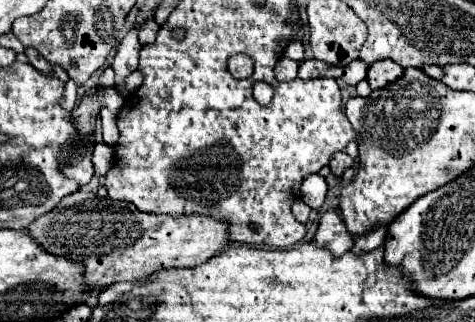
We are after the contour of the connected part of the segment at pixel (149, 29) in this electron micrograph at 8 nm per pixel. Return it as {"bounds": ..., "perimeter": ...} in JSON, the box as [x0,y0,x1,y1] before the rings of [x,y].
{"bounds":[139,19,159,45],"perimeter":[[[147,19],[147,21],[139,27],[139,41],[141,41],[141,45],[153,43],[155,37],[157,37],[157,31],[159,31],[159,25],[157,25],[153,19]]]}

